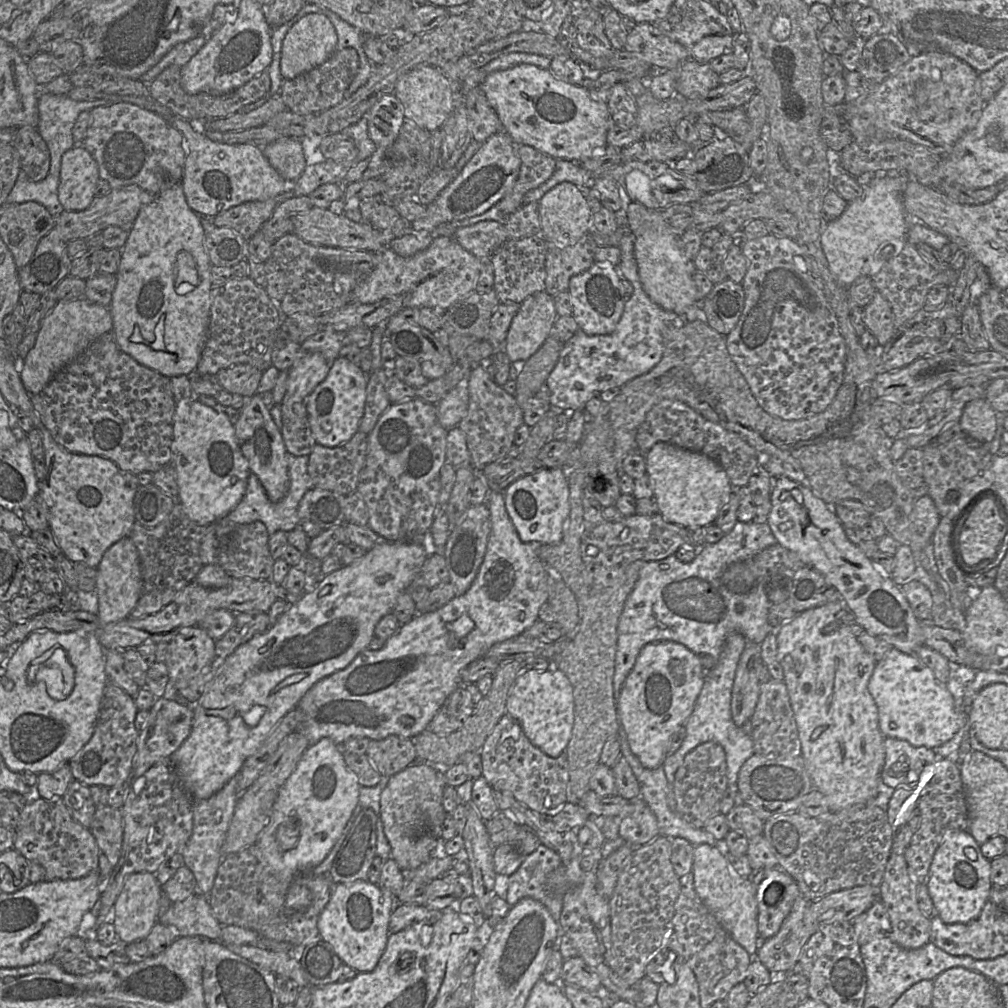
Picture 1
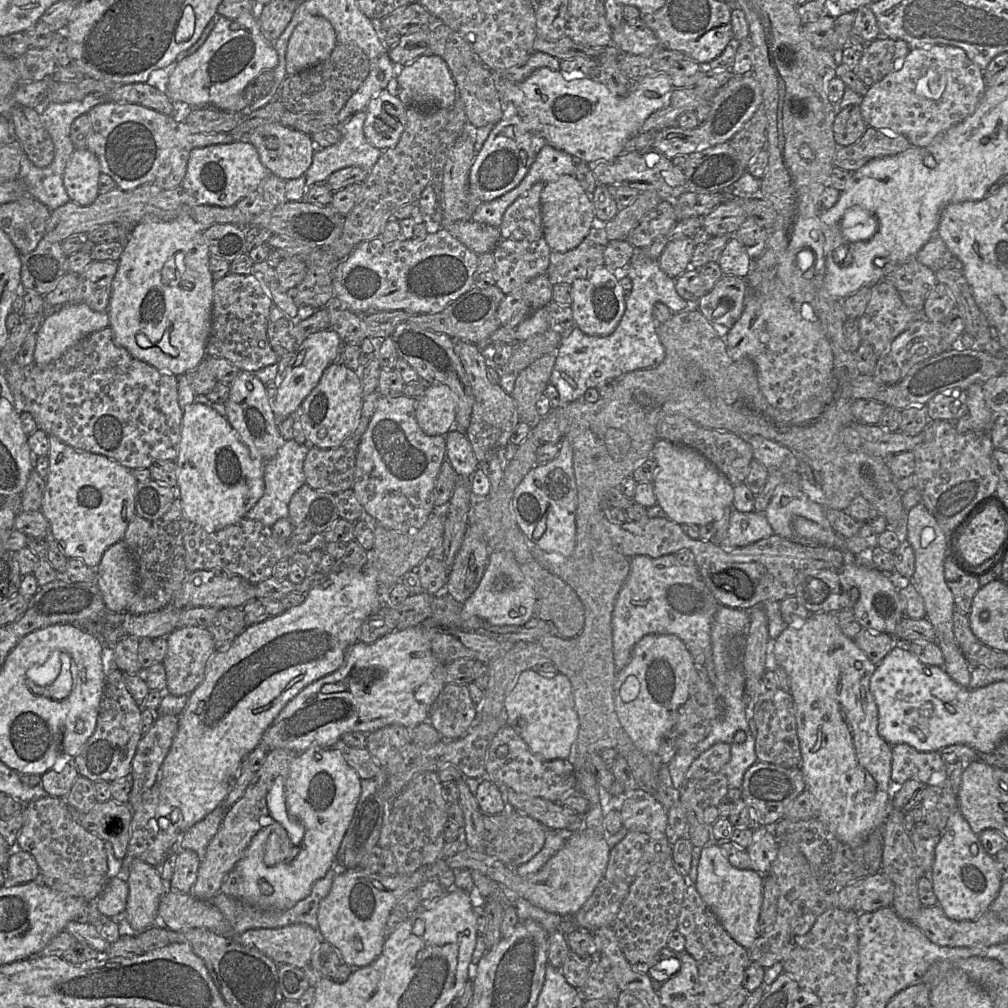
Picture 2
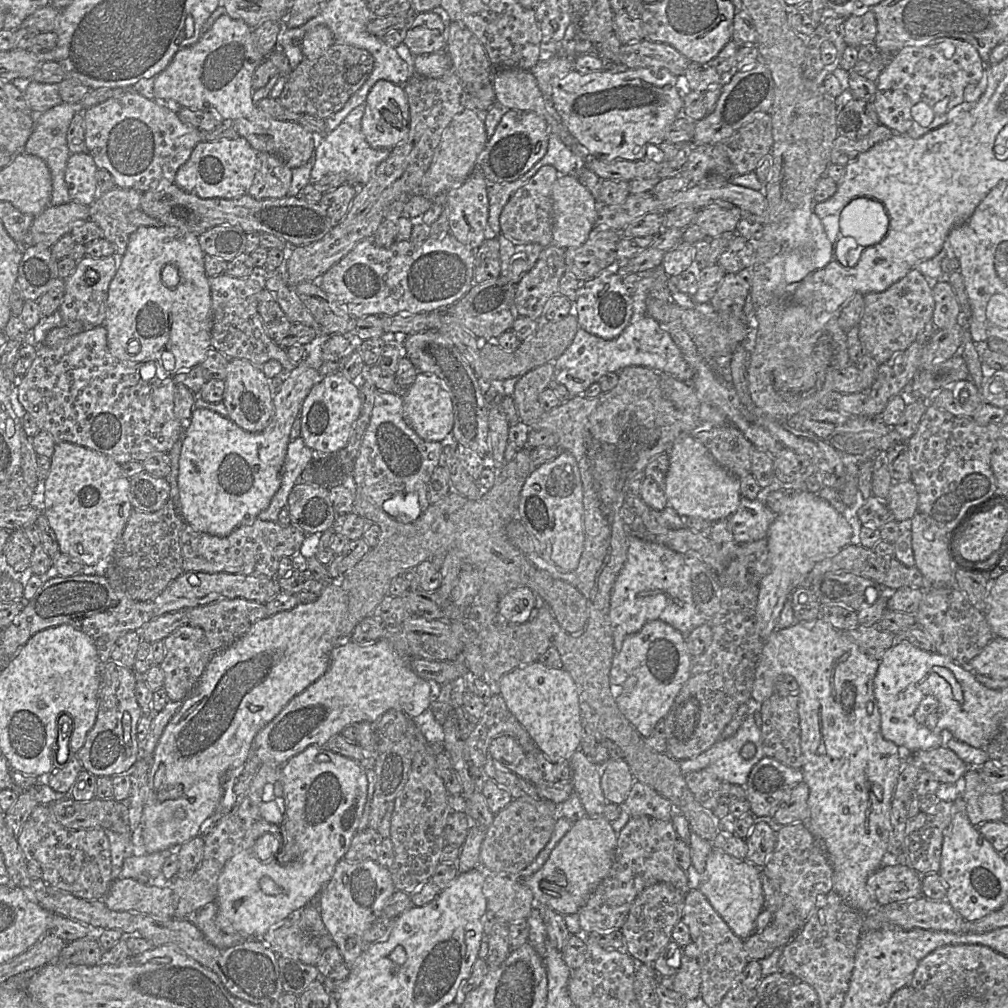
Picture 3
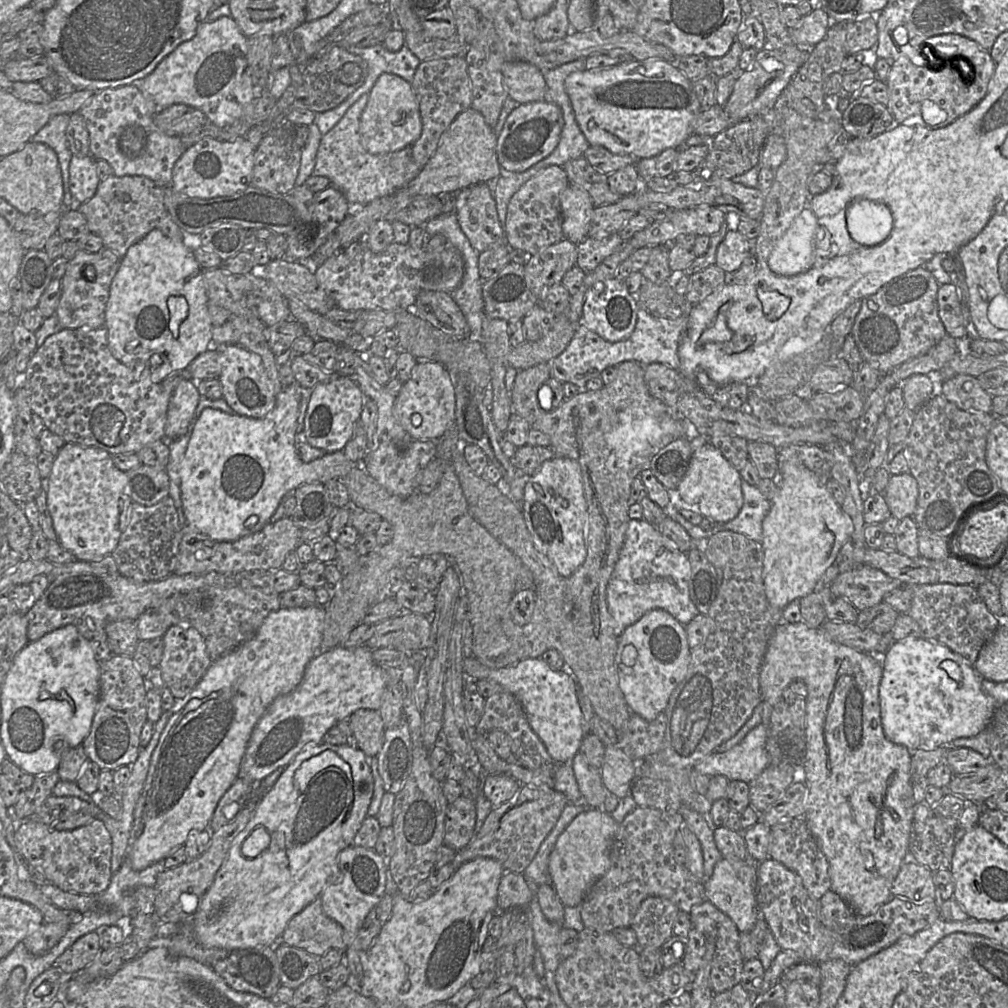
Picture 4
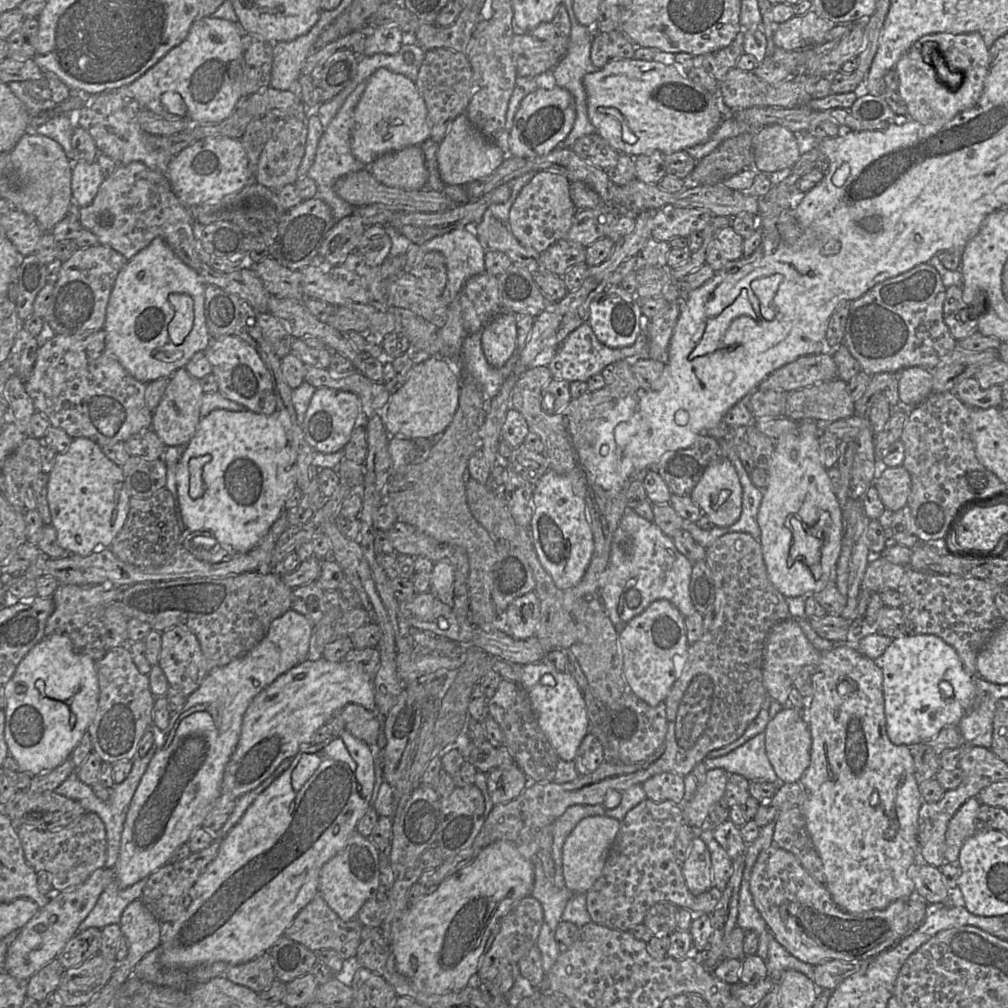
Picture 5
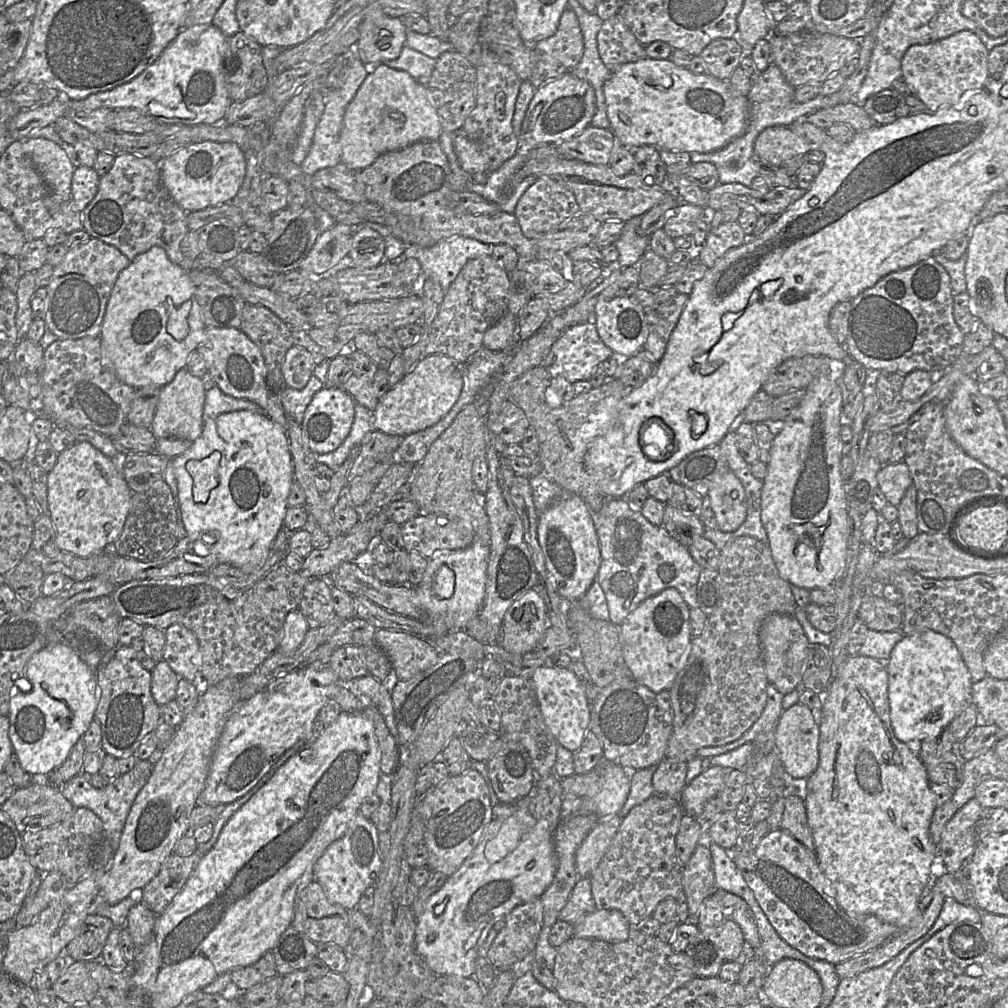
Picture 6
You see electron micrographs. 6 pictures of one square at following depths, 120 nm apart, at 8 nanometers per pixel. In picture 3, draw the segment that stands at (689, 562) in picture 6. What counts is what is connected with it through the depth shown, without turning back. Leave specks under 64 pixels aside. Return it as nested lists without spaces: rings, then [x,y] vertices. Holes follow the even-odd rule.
[[[629,535],[627,559],[617,577],[610,599],[610,621],[614,650],[618,653],[627,636],[640,631],[653,620],[661,620],[684,636],[695,628],[710,623],[694,602],[690,572],[680,554],[662,544]]]

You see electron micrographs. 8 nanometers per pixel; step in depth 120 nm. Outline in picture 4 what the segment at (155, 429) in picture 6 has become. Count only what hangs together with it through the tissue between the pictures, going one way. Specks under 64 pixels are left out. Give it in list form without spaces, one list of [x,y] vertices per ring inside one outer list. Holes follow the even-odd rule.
[[[183,379],[178,383],[168,404],[164,440],[173,441],[187,433],[200,397],[197,382],[193,379]]]

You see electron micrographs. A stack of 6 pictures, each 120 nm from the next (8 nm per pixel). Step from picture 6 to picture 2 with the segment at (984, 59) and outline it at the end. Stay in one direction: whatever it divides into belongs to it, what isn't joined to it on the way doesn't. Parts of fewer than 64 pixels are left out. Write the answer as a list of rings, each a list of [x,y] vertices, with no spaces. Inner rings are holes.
[[[932,45],[911,49],[892,72],[866,89],[859,104],[861,114],[868,127],[902,135],[915,147],[929,146],[949,128],[975,112],[986,90],[983,71],[956,46]]]

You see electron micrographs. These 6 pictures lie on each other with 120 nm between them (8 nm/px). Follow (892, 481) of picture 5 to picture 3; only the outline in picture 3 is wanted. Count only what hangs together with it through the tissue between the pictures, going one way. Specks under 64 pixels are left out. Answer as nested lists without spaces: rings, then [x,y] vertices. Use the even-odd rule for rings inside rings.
[[[912,480],[894,482],[890,488],[887,506],[892,519],[906,525],[918,512],[918,492]]]

